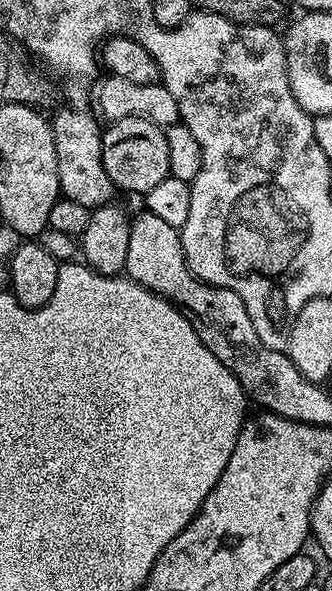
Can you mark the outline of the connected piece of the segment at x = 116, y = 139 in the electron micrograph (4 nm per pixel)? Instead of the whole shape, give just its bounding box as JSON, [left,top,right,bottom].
[101,116,171,196]

